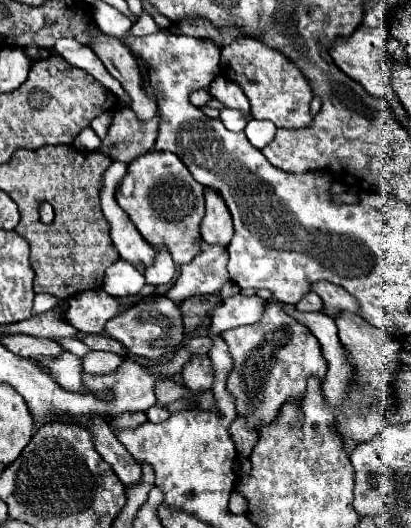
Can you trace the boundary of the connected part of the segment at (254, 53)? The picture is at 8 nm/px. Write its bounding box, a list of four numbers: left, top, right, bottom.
[220,37,312,129]

